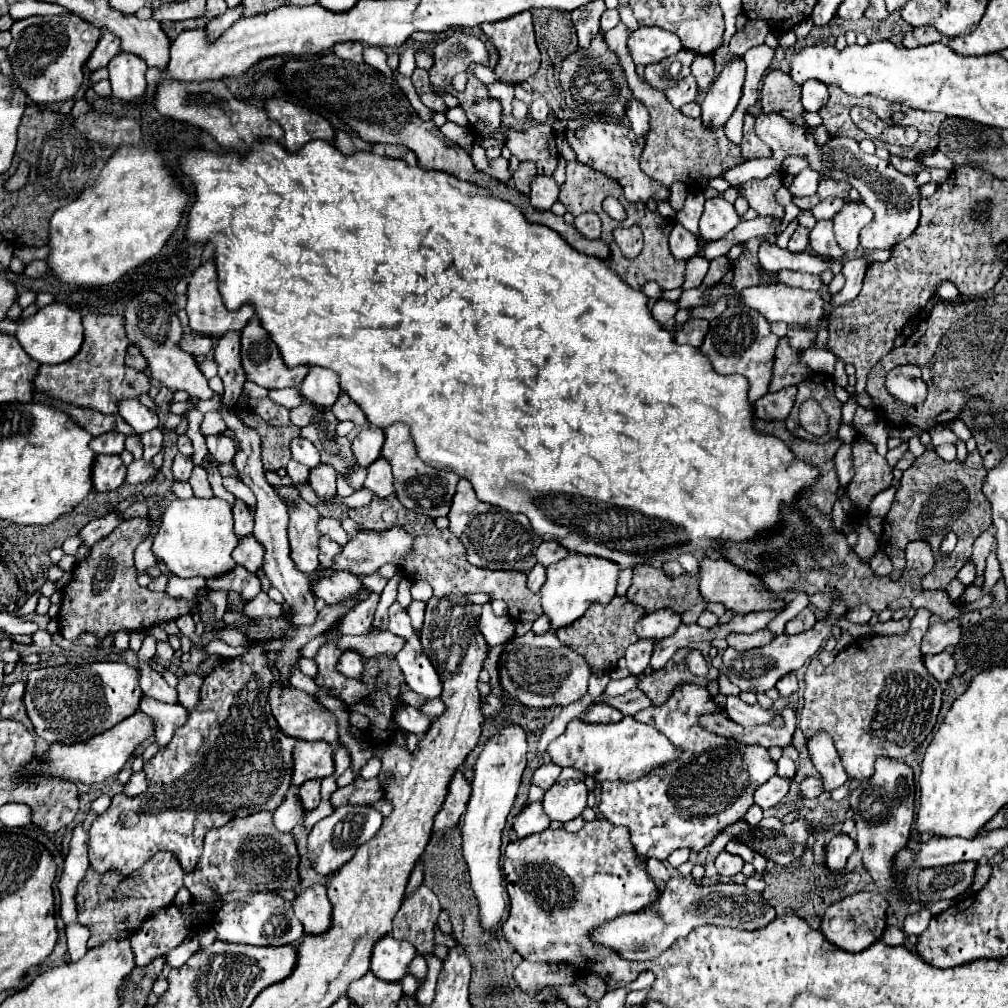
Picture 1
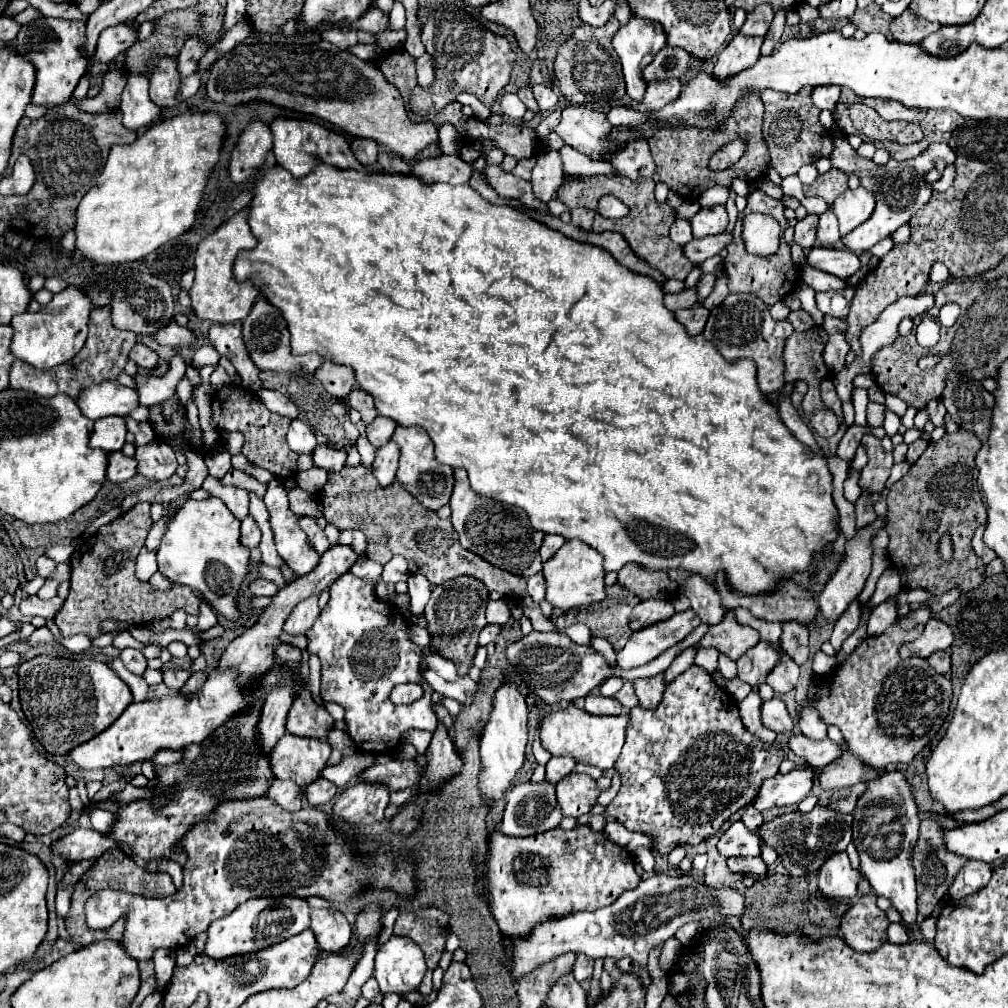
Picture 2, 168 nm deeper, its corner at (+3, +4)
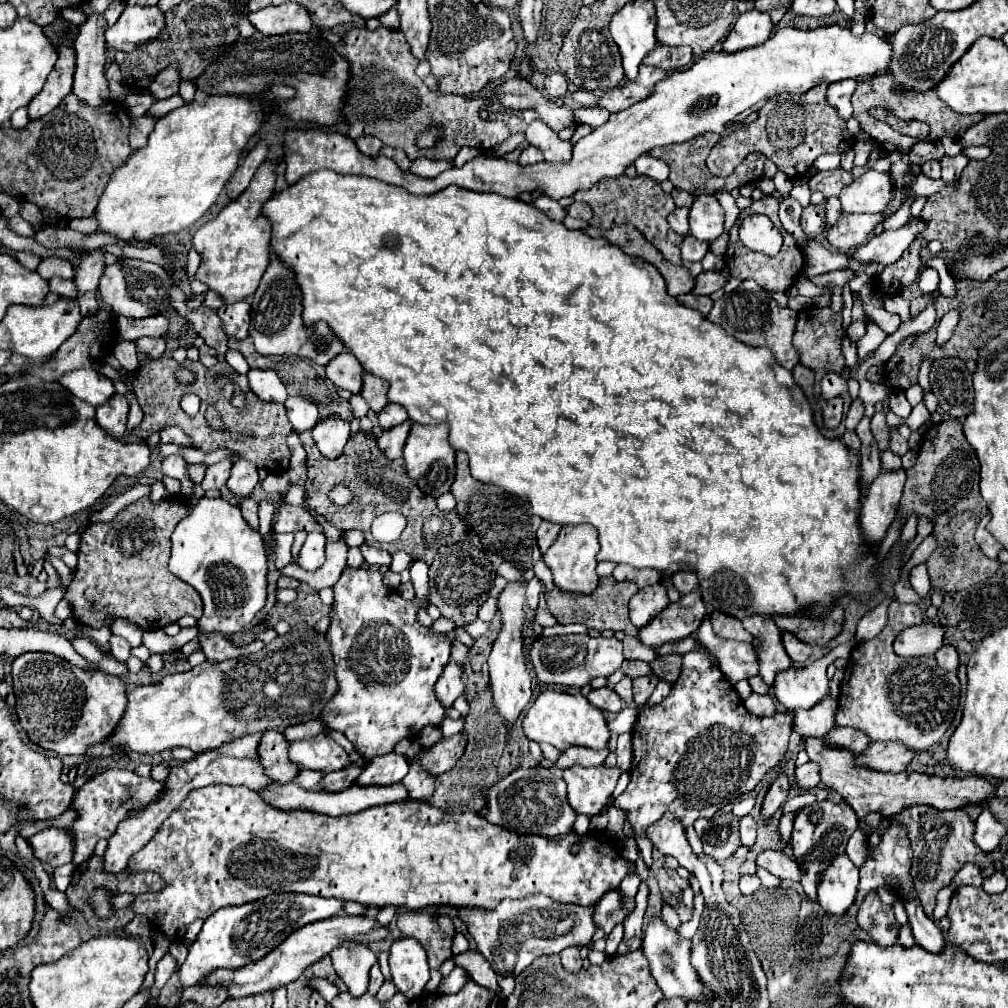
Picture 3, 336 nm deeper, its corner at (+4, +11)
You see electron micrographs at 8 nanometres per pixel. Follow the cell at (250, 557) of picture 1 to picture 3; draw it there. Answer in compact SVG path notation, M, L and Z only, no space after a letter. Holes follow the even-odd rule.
M246 497L240 501L240 509L242 509L242 515L248 521L248 525L252 529L258 529L258 503L252 497Z

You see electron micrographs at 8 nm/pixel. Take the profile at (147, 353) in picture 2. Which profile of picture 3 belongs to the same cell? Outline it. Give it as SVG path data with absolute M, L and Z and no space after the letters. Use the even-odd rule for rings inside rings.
M142 337L134 341L136 347L148 357L148 359L160 359L166 351L166 341L164 337Z

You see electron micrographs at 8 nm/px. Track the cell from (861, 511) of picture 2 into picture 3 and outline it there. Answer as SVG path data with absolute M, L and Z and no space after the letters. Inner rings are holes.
M862 417L862 421L856 427L856 435L862 441L860 447L860 465L862 465L862 487L866 487L878 477L880 473L880 451L874 443L874 437L870 433L870 417Z

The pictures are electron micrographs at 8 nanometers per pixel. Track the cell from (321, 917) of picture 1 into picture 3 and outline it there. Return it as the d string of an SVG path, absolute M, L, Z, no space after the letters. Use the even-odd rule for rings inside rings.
M344 943L336 947L330 957L338 977L346 983L348 993L362 997L368 991L368 971L376 963L372 949L358 943Z

